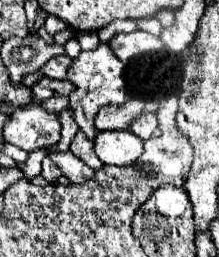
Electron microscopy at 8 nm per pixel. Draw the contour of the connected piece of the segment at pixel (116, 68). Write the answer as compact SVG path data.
M100 44L96 50L80 52L80 56L74 58L72 66L68 68L68 80L76 84L76 90L70 94L70 108L74 110L74 118L86 138L94 140L98 134L98 128L94 126L96 112L104 105L120 105L128 99L124 84L124 64L108 44Z

